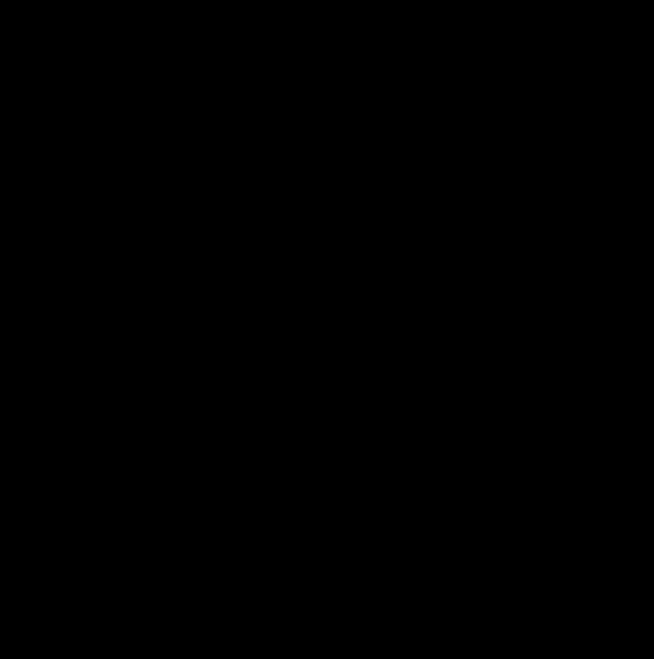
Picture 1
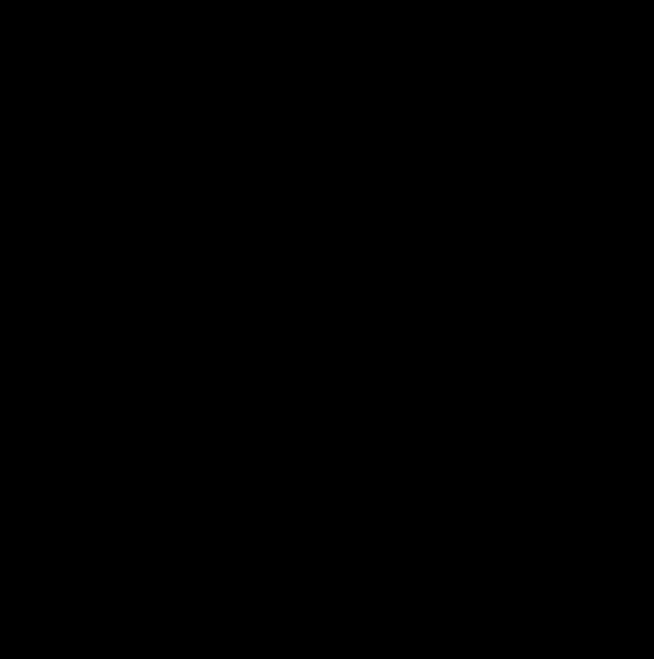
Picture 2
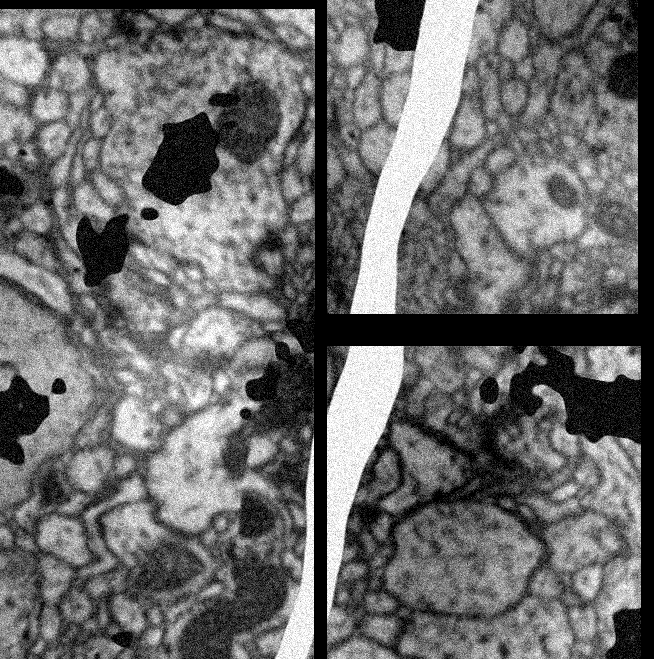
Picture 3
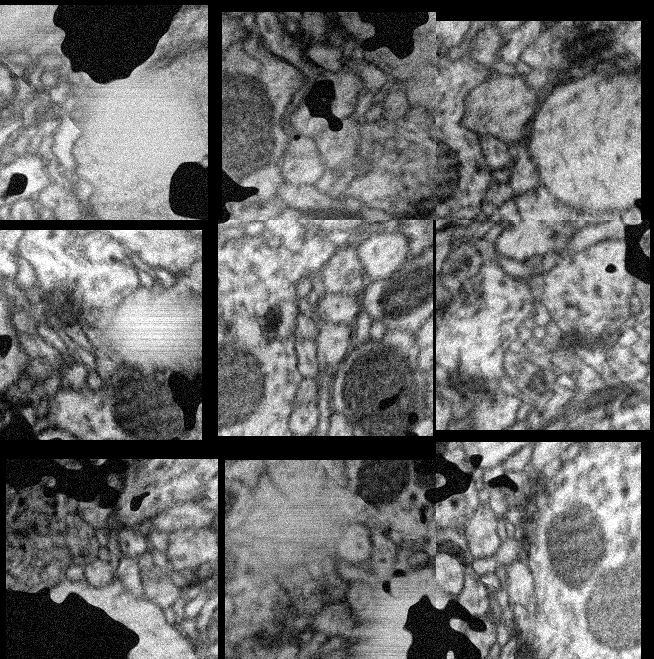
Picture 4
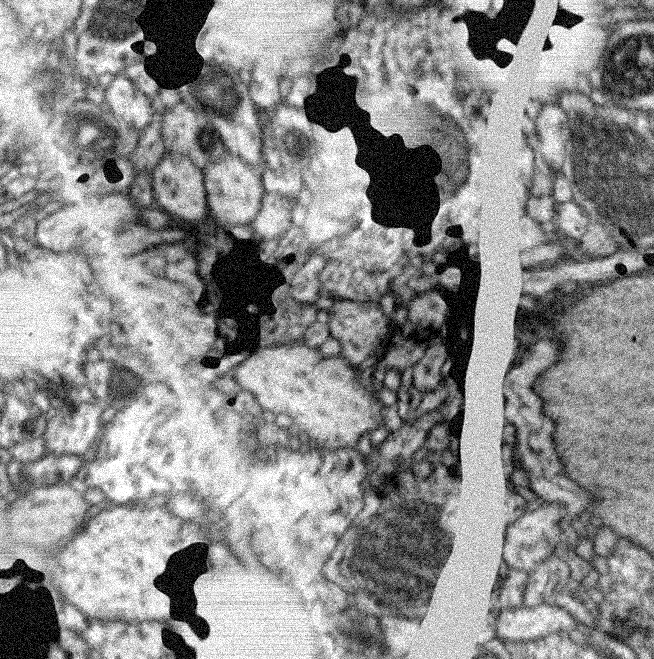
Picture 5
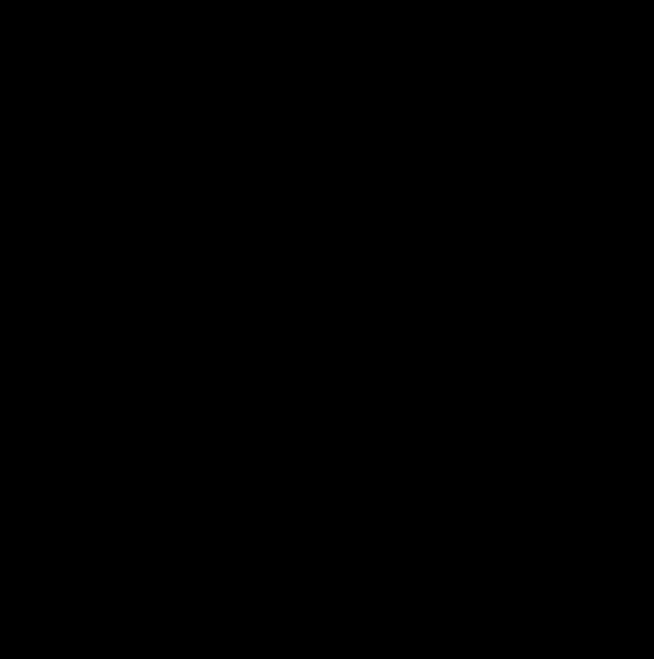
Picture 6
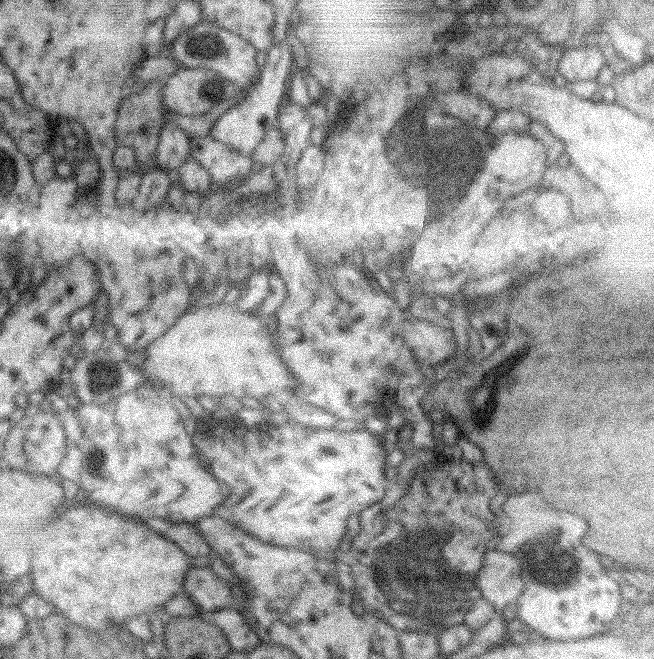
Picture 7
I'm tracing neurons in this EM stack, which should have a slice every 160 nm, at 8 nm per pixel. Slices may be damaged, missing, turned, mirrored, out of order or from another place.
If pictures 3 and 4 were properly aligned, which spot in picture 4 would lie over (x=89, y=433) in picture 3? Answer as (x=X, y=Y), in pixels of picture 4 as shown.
(x=80, y=182)

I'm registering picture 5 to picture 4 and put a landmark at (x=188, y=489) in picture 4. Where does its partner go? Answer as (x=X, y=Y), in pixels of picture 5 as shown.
(x=412, y=254)

